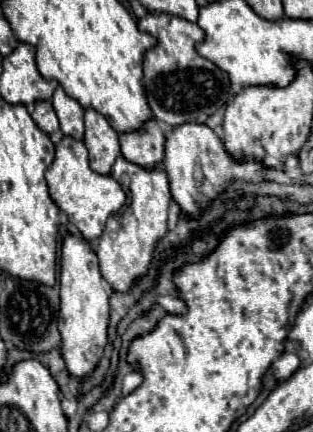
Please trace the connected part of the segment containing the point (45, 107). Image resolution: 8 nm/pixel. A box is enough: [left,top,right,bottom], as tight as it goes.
[32,101,60,135]

